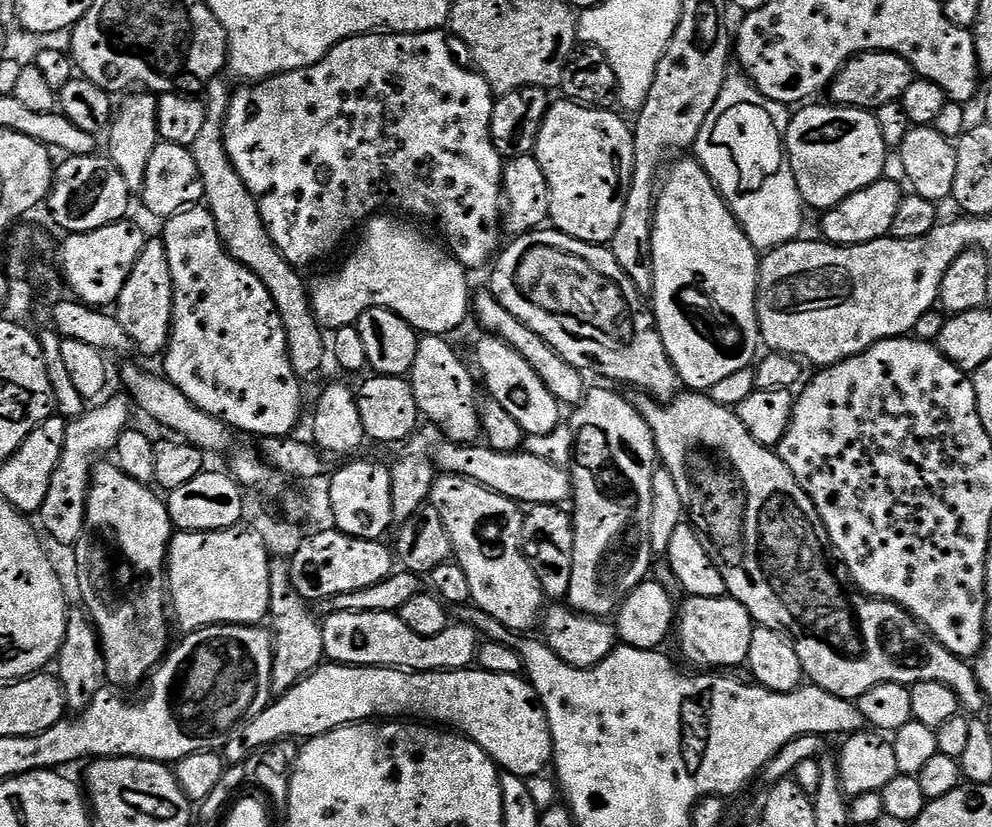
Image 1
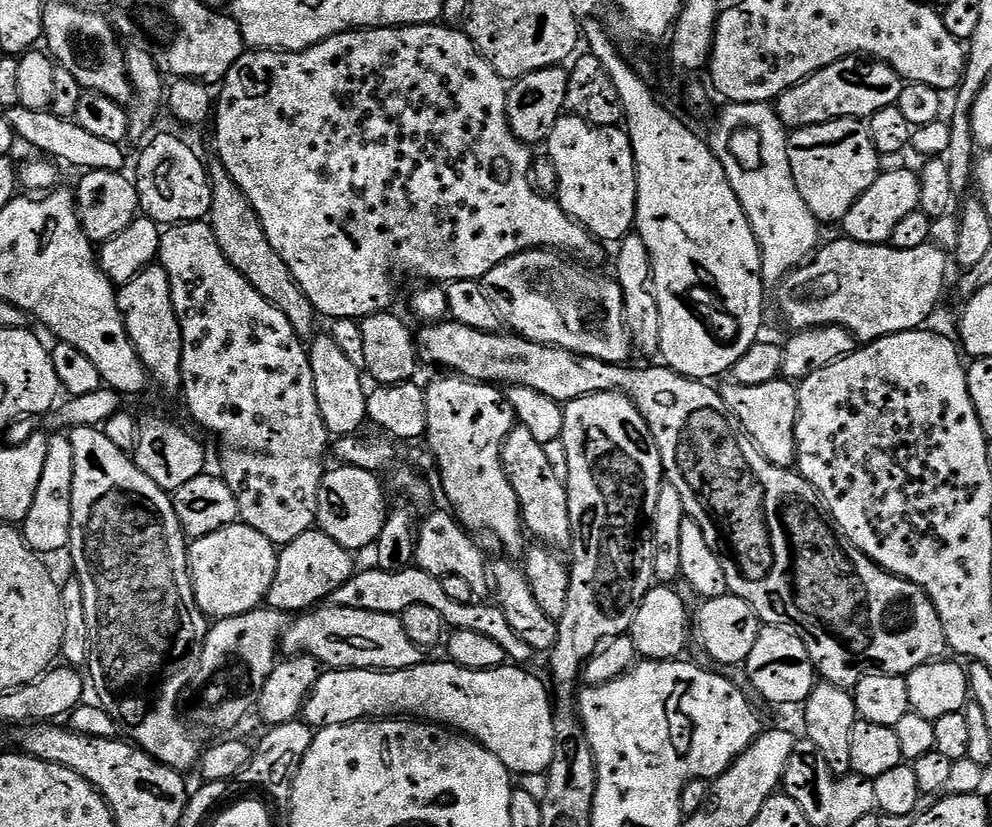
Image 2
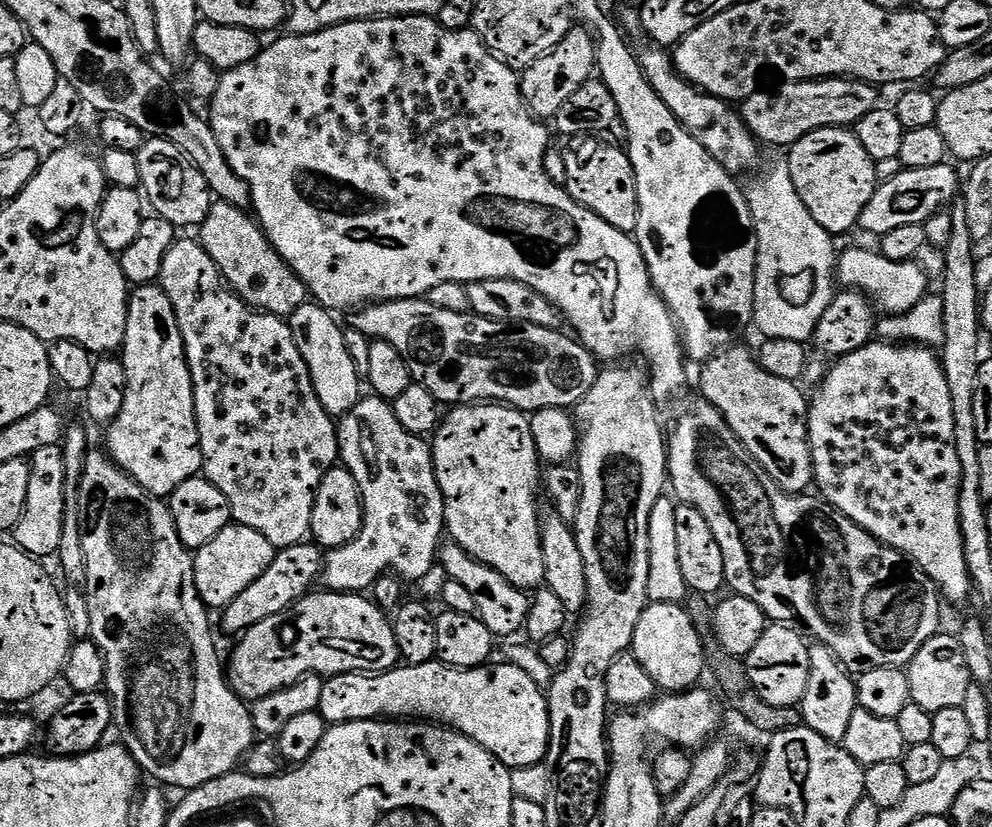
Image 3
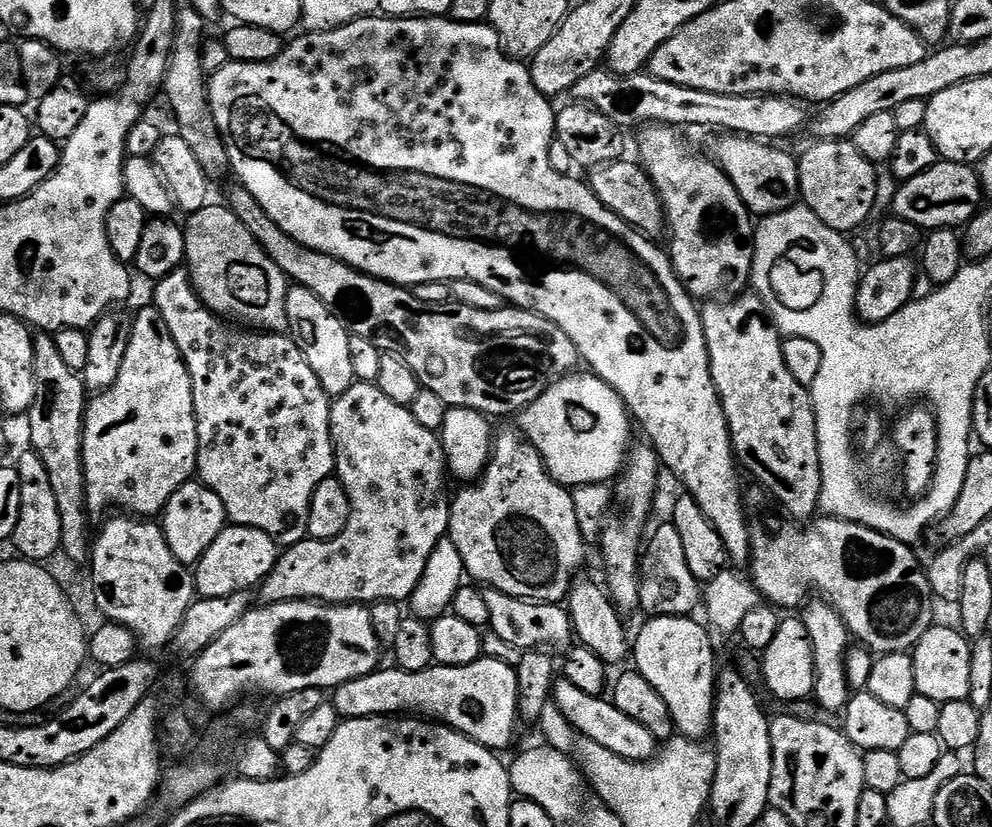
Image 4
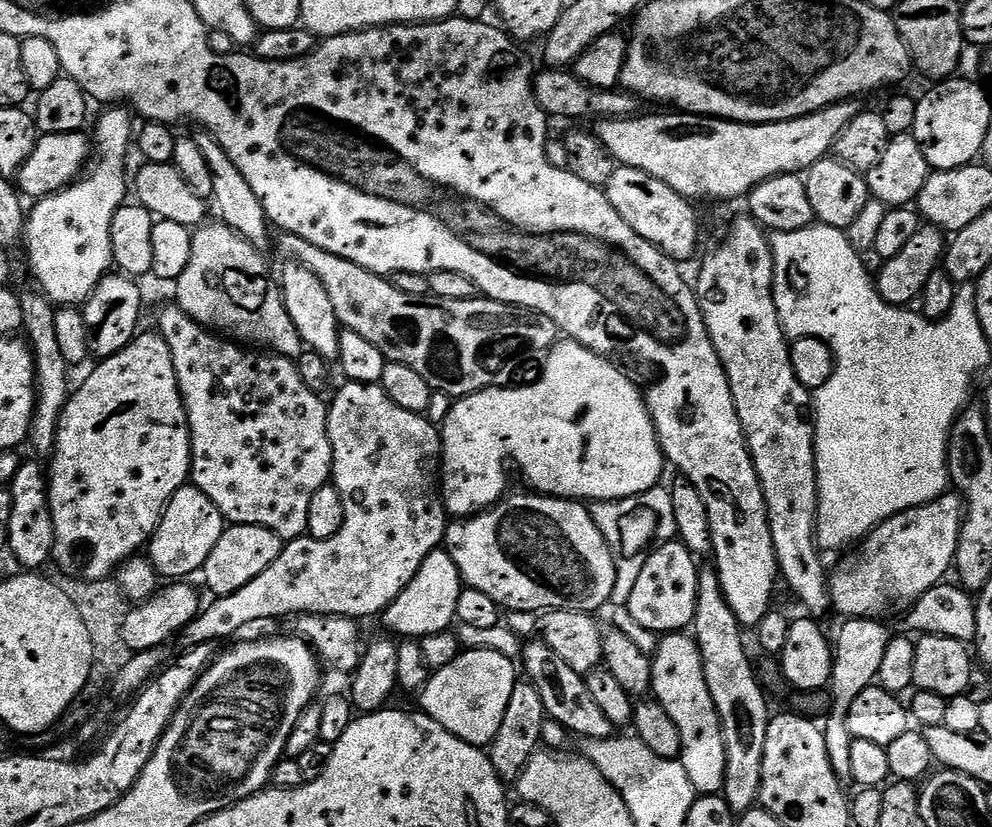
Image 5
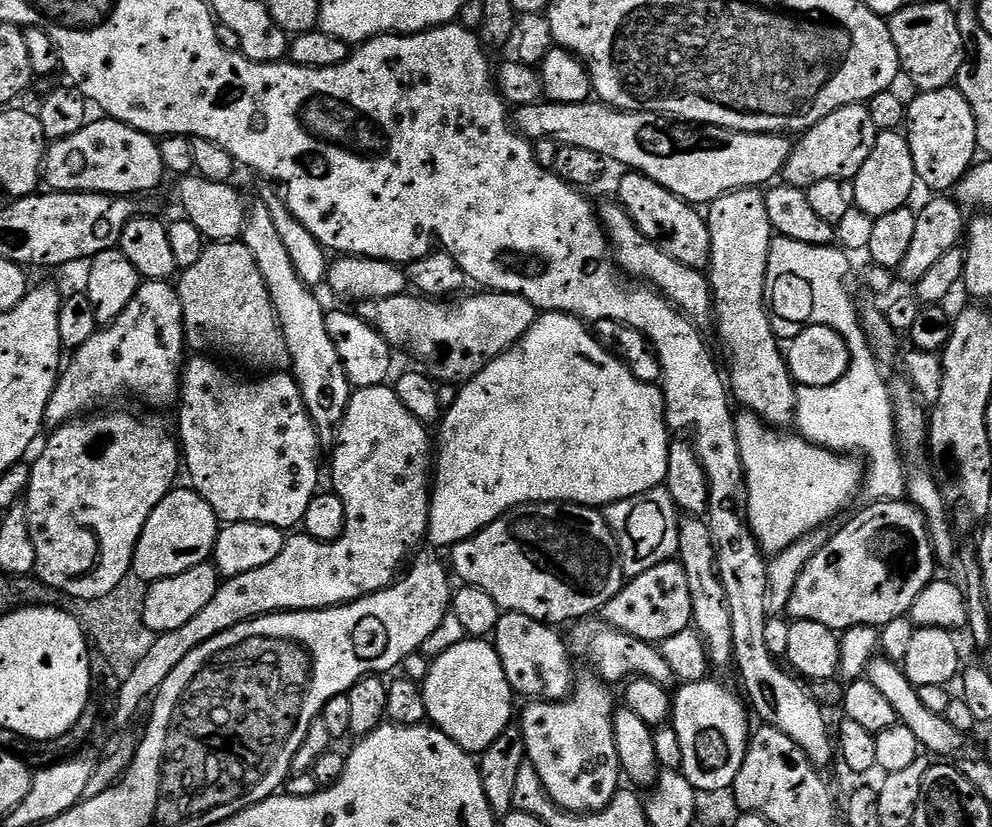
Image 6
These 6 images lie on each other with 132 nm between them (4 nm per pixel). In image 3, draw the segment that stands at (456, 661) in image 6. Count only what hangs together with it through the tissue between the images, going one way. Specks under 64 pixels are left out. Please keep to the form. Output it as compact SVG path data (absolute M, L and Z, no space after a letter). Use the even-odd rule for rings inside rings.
M439 662L397 666L389 672L369 674L347 672L341 676L329 676L322 686L322 702L318 709L328 725L378 720L381 718L419 718L424 722L447 725L464 736L469 736L478 746L494 754L509 770L545 763L550 738L550 714L545 689L539 688L518 666L507 662L489 663L483 668L451 668Z

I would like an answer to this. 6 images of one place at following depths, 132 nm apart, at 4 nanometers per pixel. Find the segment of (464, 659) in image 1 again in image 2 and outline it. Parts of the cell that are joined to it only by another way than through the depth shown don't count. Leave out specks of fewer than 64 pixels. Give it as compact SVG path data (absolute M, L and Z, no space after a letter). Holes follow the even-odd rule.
M320 606L297 615L284 630L282 648L288 656L313 656L332 670L412 668L416 664L425 663L426 660L425 653L418 646L414 646L406 630L402 630L399 615L391 616L335 606Z

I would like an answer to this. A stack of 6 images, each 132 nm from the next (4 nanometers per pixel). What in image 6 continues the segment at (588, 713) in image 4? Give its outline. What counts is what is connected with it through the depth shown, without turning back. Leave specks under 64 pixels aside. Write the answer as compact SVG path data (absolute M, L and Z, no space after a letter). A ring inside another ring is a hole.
M504 612L500 617L494 633L494 647L498 658L502 662L502 670L506 674L506 682L512 687L517 697L528 696L533 701L537 700L566 700L572 694L574 687L574 675L572 676L572 664L568 661L568 648L564 640L559 636L553 625L546 624L542 620L535 620L526 614L517 612Z

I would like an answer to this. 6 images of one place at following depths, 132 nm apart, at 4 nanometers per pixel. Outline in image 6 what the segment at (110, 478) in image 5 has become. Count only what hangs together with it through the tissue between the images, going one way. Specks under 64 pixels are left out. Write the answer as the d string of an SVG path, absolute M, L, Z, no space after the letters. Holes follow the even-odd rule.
M104 412L99 414L88 414L83 418L73 418L67 424L61 424L59 428L51 433L52 437L44 444L44 449L40 452L40 457L36 461L31 461L31 472L29 474L29 486L26 493L26 507L28 509L28 525L30 534L34 538L34 554L36 555L36 579L42 581L46 586L64 593L65 596L73 601L87 602L97 600L110 590L118 586L132 572L132 559L134 550L138 546L138 538L150 518L154 514L154 506L166 498L166 494L171 492L177 483L176 471L182 468L182 449L178 443L177 437L170 429L164 425L163 415L156 414L152 416L135 416L132 412Z

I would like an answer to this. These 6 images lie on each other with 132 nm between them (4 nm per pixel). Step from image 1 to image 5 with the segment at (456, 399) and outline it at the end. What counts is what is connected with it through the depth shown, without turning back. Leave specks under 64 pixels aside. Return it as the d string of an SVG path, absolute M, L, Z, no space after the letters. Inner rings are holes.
M528 494L532 496L512 496L505 495L498 504L493 504L491 508L468 519L460 518L449 523L444 530L443 547L454 558L454 566L458 566L460 579L467 587L474 590L482 590L482 594L487 594L489 598L494 598L494 602L500 605L501 609L508 612L557 612L558 610L574 610L575 612L586 612L589 614L599 613L599 608L611 601L612 592L618 586L616 565L618 563L612 555L610 546L606 538L598 530L598 526L592 521L591 511L583 503L561 498L558 496L545 496L543 494Z

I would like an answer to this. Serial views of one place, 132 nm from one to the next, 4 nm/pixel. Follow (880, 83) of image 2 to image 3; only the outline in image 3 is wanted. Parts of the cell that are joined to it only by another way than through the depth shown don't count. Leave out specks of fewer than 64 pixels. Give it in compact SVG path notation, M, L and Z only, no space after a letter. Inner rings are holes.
M831 76L825 80L790 80L758 89L754 94L750 94L750 98L743 100L738 111L761 145L773 144L776 148L787 150L802 138L806 138L806 134L814 134L823 128L851 129L881 103L880 96L876 92L879 92L877 85L865 80L854 80L851 76Z

